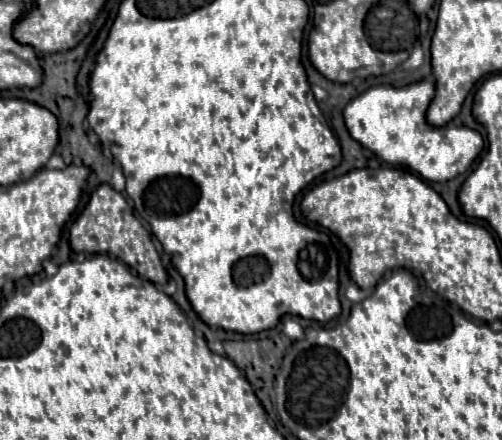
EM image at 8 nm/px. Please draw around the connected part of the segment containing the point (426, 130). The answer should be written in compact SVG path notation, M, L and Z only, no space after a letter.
M415 81L405 87L395 87L395 85L375 85L369 87L365 93L357 95L353 101L347 103L347 129L353 139L357 139L361 145L377 153L383 161L399 167L407 167L419 177L427 181L449 181L461 173L465 173L471 163L477 159L477 155L483 151L483 137L479 131L469 129L465 125L455 125L449 123L445 127L433 127L427 123L425 111L427 111L427 101L433 99L435 93L435 83L433 81Z

